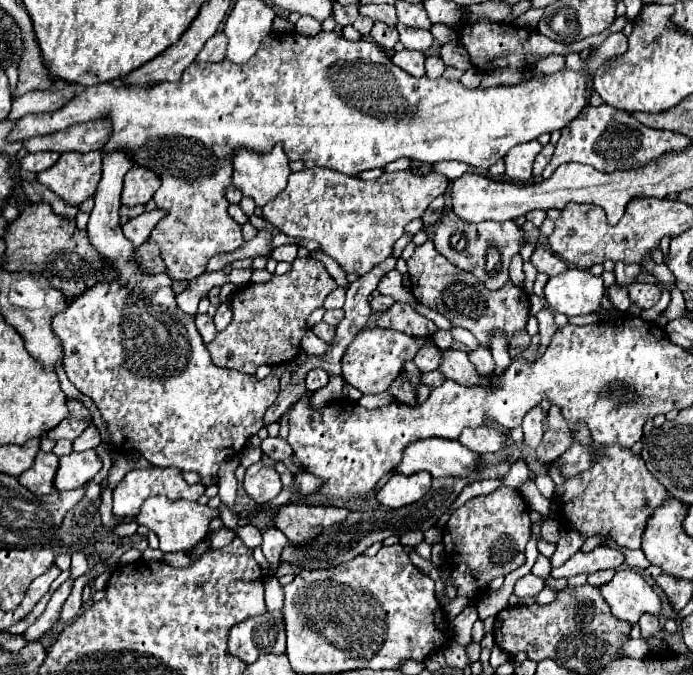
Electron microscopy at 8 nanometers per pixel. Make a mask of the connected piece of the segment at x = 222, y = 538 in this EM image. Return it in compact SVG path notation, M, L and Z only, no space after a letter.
M223 526L215 532L209 532L209 538L211 538L211 548L221 548L221 546L227 546L235 540L235 532Z

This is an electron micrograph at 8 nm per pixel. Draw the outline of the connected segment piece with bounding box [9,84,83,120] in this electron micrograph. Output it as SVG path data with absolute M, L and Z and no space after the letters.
M67 84L67 86L55 88L55 90L27 92L21 98L13 100L9 120L17 120L17 118L23 118L25 114L33 114L33 112L53 112L59 106L63 106L65 102L69 102L79 92L83 92L83 86L79 86L79 84Z

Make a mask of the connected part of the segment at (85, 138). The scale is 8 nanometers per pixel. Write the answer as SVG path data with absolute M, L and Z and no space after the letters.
M87 122L79 126L69 126L69 130L61 130L47 136L27 138L23 140L23 148L27 152L91 152L101 150L111 134L111 126L107 122Z

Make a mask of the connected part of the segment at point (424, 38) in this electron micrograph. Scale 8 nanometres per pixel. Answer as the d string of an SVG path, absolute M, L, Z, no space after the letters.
M403 24L397 26L399 34L401 34L401 42L405 48L409 50L419 50L419 52L427 52L433 44L433 34L429 30L423 28L407 28Z

